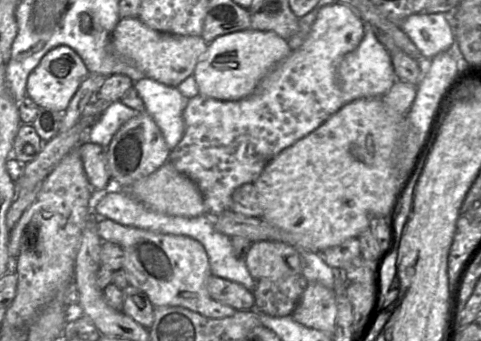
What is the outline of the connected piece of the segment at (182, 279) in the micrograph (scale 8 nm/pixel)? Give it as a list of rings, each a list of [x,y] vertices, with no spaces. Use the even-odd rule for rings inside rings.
[[[94,214],[94,217],[97,218],[97,231],[98,231],[100,238],[103,241],[110,241],[110,242],[116,243],[122,248],[124,252],[123,269],[125,270],[125,273],[127,275],[127,280],[129,282],[129,285],[132,285],[133,287],[136,287],[140,289],[141,291],[143,291],[144,293],[146,293],[154,307],[157,307],[157,306],[184,307],[184,308],[187,308],[191,311],[194,311],[196,313],[199,313],[205,317],[212,318],[212,319],[221,319],[221,318],[231,317],[232,315],[235,314],[236,310],[234,308],[214,300],[208,293],[207,283],[208,283],[210,276],[212,275],[212,272],[211,272],[207,252],[204,246],[200,242],[187,236],[162,234],[162,233],[152,232],[152,231],[148,231],[148,230],[144,230],[144,229],[140,229],[136,227],[124,226],[107,218],[99,218],[96,214]]]

